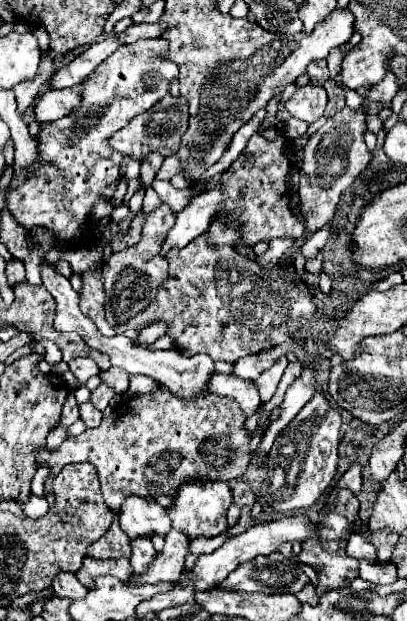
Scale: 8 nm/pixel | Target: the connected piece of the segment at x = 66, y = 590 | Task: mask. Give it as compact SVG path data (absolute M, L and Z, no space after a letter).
M61 573L57 579L53 579L53 591L59 597L69 597L69 599L83 599L87 595L87 589L79 583L75 573Z

